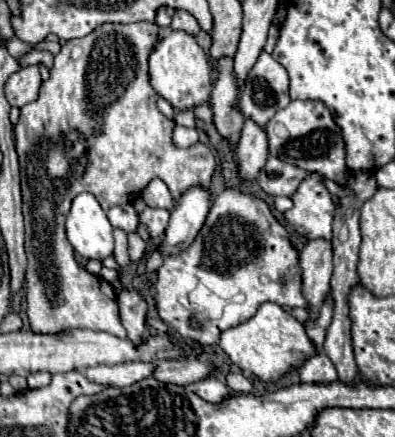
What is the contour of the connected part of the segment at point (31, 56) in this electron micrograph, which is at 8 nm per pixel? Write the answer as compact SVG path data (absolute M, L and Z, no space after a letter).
M26 51L22 57L18 57L18 63L22 67L26 65L38 65L38 63L44 63L48 67L52 67L52 53L44 53L44 51Z

